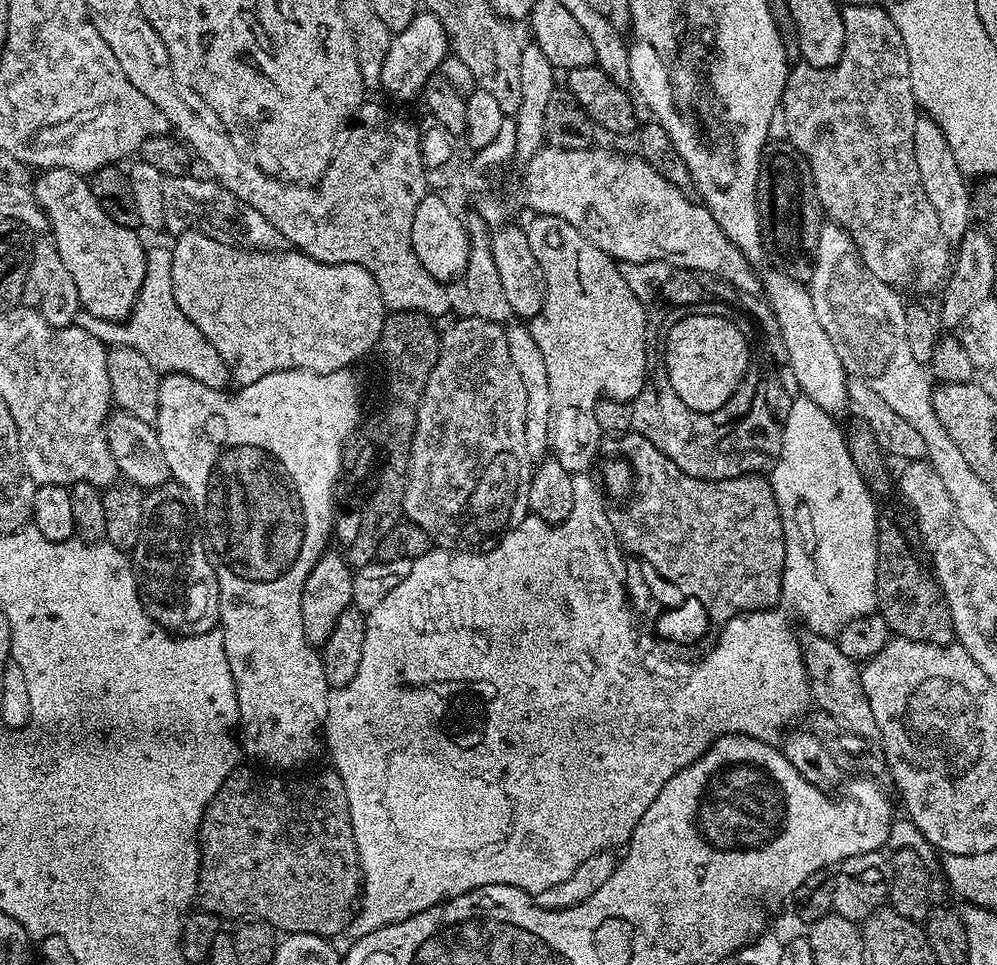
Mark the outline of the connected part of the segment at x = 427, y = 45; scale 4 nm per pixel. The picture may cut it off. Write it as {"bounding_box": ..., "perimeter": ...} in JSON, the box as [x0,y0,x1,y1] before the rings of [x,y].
{"bounding_box":[380,10,450,100],"perimeter":[[[427,10],[417,11],[406,30],[395,33],[389,39],[386,58],[382,62],[380,88],[388,91],[396,100],[412,100],[421,95],[424,83],[437,75],[440,63],[450,54],[448,31],[442,22]]]}

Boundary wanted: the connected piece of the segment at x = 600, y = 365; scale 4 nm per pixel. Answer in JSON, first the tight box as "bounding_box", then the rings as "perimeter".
{"bounding_box":[526,214,645,474],"perimeter":[[[539,214],[531,217],[533,220],[526,224],[528,241],[530,242],[530,250],[534,250],[534,258],[538,258],[538,266],[542,266],[544,271],[544,281],[546,282],[546,298],[542,310],[537,316],[531,317],[530,327],[534,334],[534,342],[538,342],[538,350],[542,350],[542,359],[546,362],[546,375],[550,378],[550,430],[548,438],[550,441],[551,455],[558,462],[562,462],[562,466],[567,472],[573,474],[584,474],[589,471],[588,467],[596,460],[596,451],[600,448],[600,440],[602,441],[602,433],[598,422],[596,421],[596,404],[602,399],[602,394],[608,394],[615,382],[616,376],[620,380],[624,380],[628,376],[628,372],[645,371],[645,343],[644,336],[644,310],[645,305],[636,300],[634,294],[631,293],[630,287],[627,286],[626,278],[623,277],[621,269],[618,267],[617,261],[611,256],[607,256],[601,250],[596,248],[588,241],[588,239],[577,230],[574,226],[570,226],[570,222],[566,222],[562,218],[554,218],[553,216],[542,216]]]}

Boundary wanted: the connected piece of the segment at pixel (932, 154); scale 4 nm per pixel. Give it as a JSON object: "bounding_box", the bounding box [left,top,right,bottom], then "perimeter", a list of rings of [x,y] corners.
{"bounding_box":[914,114,974,245],"perimeter":[[[927,114],[917,115],[914,122],[914,158],[918,162],[918,174],[922,174],[922,190],[926,190],[926,198],[930,198],[934,214],[938,214],[938,226],[945,240],[949,245],[959,245],[974,224],[972,192],[964,172],[958,162],[954,162],[954,152],[946,142],[946,134],[942,134],[938,122],[934,122]]]}

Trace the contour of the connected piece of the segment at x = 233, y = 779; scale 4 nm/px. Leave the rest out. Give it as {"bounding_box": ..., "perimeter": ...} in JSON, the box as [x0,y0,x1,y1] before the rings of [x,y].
{"bounding_box":[196,767,362,938],"perimeter":[[[233,767],[232,772],[224,779],[224,784],[214,794],[214,798],[206,806],[200,818],[198,843],[200,846],[200,873],[196,883],[196,896],[199,907],[206,912],[212,912],[221,918],[247,918],[250,920],[264,920],[273,930],[287,934],[305,932],[334,938],[340,931],[349,927],[354,916],[354,905],[362,891],[362,877],[360,875],[360,855],[356,852],[354,830],[350,822],[350,810],[346,802],[346,794],[342,786],[342,778],[335,770],[316,772],[313,776],[304,776],[301,780],[287,780],[284,774],[268,774],[263,776],[252,768]]]}

